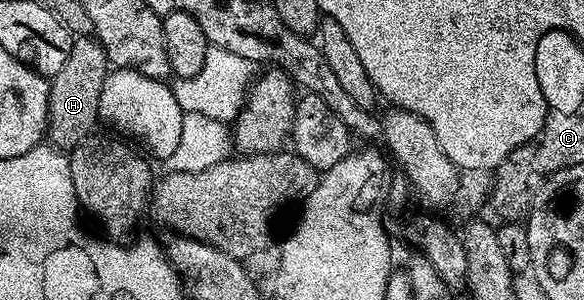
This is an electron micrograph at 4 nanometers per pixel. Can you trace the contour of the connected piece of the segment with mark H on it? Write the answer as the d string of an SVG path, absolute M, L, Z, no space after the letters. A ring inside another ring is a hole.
M94 36L76 37L69 48L69 60L55 77L50 79L49 108L47 109L47 133L50 145L56 148L70 148L92 133L95 122L100 121L99 105L101 88L109 73L107 53Z

